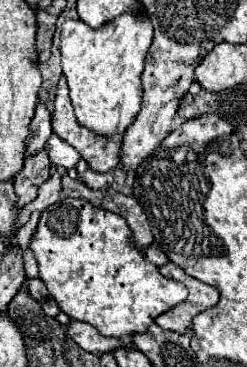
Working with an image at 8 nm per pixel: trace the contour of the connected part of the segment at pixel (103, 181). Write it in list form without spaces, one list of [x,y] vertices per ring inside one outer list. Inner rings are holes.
[[[83,158],[77,164],[77,172],[87,182],[87,186],[93,188],[93,190],[101,190],[101,188],[105,188],[105,186],[109,186],[113,182],[113,174],[101,174],[101,172],[91,170]]]

